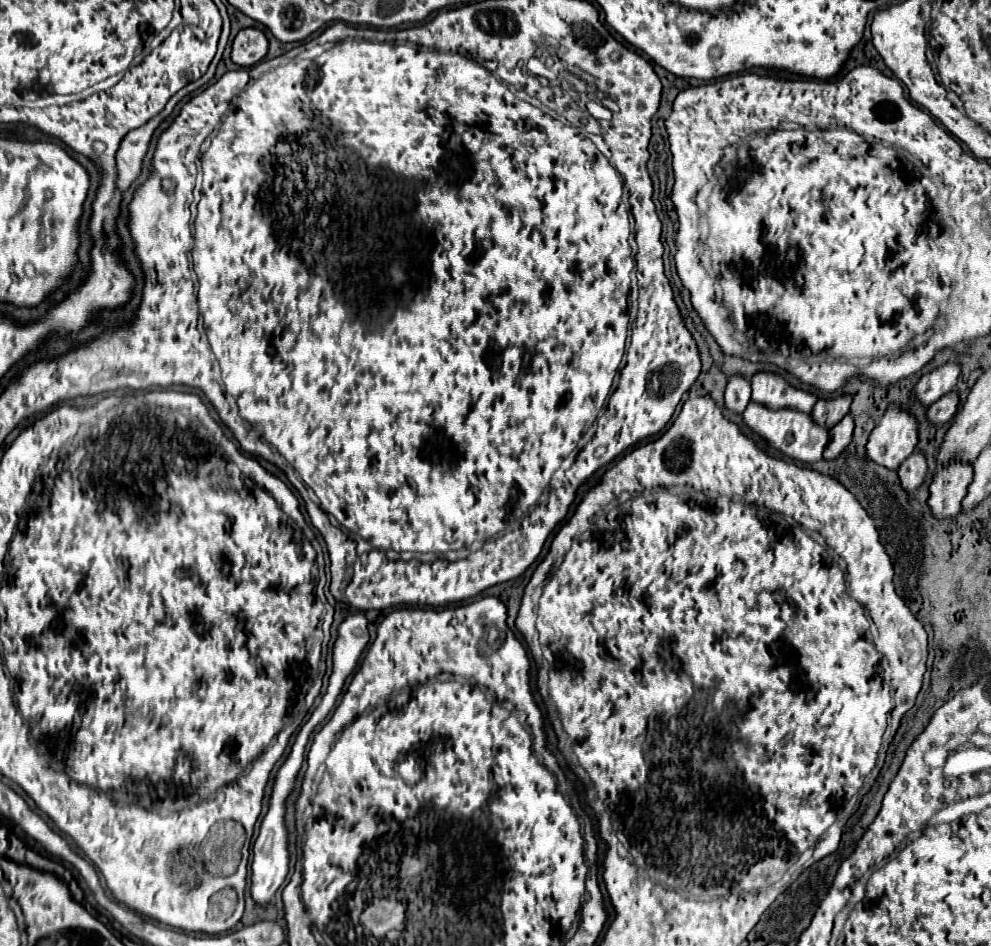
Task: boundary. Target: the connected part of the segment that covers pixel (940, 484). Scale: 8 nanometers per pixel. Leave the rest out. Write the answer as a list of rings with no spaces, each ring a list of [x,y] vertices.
[[[951,463],[935,473],[931,483],[929,509],[935,519],[951,519],[961,511],[961,501],[973,479],[973,467],[965,463]]]

